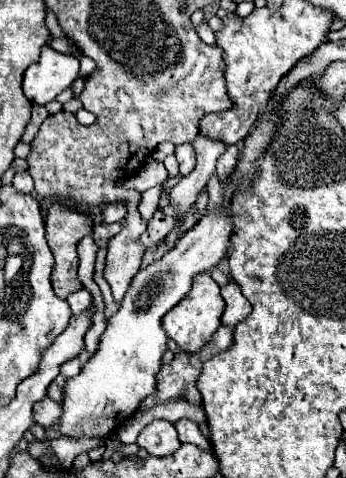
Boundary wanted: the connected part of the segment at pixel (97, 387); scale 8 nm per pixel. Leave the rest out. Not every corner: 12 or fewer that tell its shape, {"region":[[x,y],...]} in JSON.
{"region":[[206,212],[134,276],[64,386],[58,432],[108,438],[156,392],[162,318],[226,256]]}

